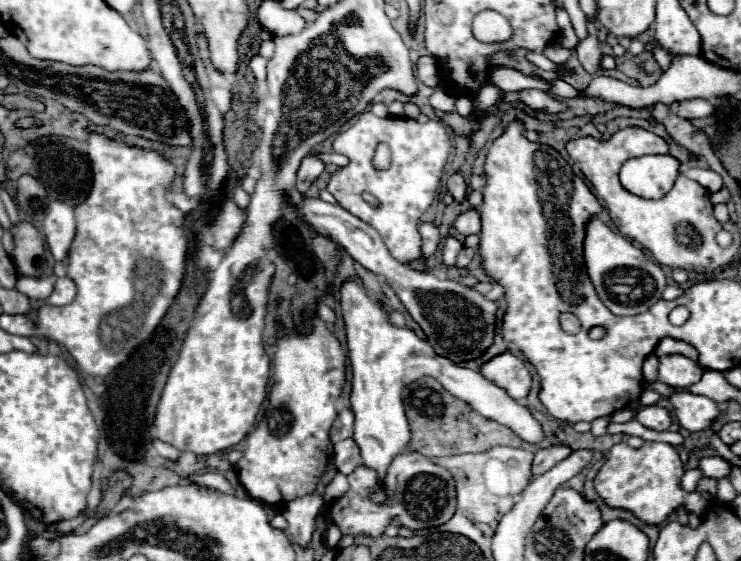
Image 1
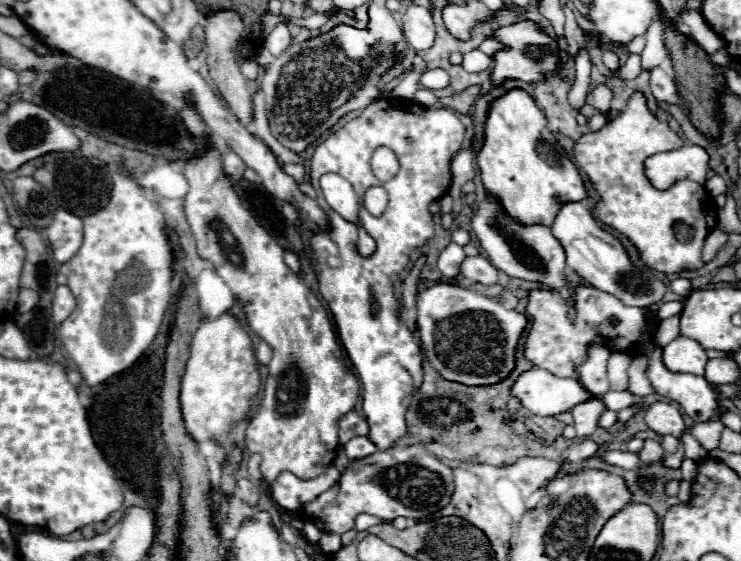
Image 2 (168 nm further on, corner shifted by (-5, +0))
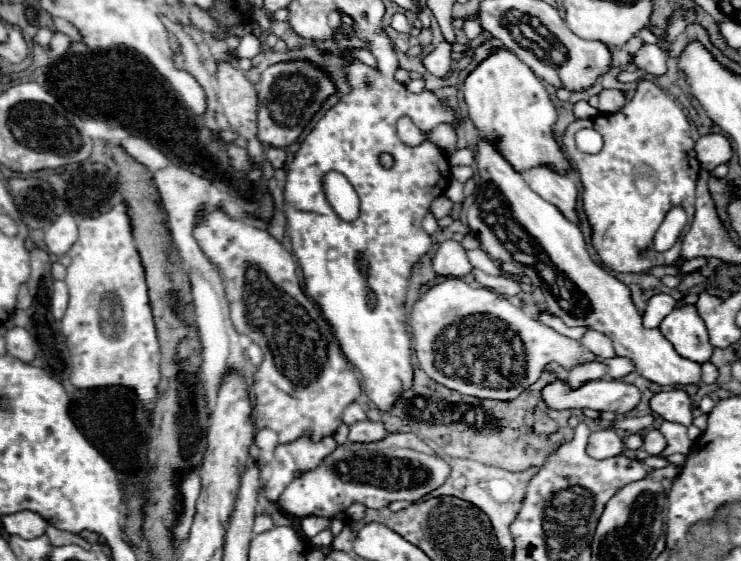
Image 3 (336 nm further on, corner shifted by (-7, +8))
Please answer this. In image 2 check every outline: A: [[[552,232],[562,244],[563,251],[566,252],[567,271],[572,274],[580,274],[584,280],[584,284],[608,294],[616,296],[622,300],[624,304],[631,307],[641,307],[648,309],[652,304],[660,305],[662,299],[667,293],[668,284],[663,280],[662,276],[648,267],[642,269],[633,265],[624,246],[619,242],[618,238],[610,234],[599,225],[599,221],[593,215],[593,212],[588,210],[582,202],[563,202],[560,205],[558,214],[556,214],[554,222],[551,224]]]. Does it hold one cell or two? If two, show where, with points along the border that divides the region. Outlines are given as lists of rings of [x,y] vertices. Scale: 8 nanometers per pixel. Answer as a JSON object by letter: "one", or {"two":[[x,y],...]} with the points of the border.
{"A":"one"}

